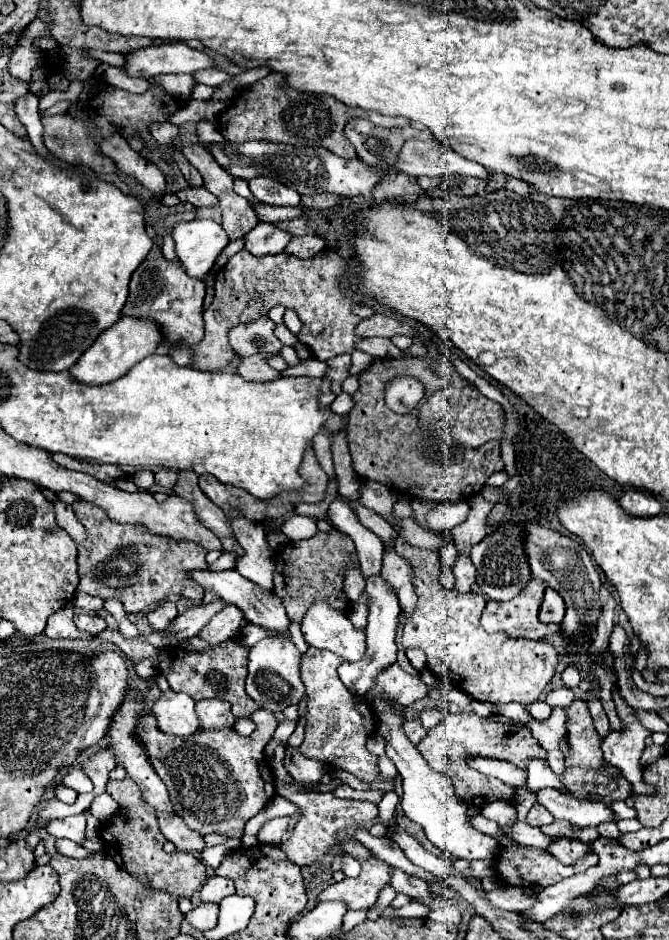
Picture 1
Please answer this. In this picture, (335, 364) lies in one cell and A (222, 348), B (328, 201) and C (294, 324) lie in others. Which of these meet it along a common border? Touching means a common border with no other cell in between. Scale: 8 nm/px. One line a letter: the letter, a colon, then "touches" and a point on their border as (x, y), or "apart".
A: touches (336, 355)
B: apart
C: apart

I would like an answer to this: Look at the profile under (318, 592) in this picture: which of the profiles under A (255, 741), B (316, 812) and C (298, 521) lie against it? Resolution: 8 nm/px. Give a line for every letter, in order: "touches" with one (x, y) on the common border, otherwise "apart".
A: apart
B: apart
C: touches (304, 539)

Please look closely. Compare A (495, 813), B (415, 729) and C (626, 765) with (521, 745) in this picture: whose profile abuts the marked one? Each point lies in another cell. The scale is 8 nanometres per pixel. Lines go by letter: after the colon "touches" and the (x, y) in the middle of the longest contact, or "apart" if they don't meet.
A: touches (495, 800)
B: touches (422, 738)
C: apart

